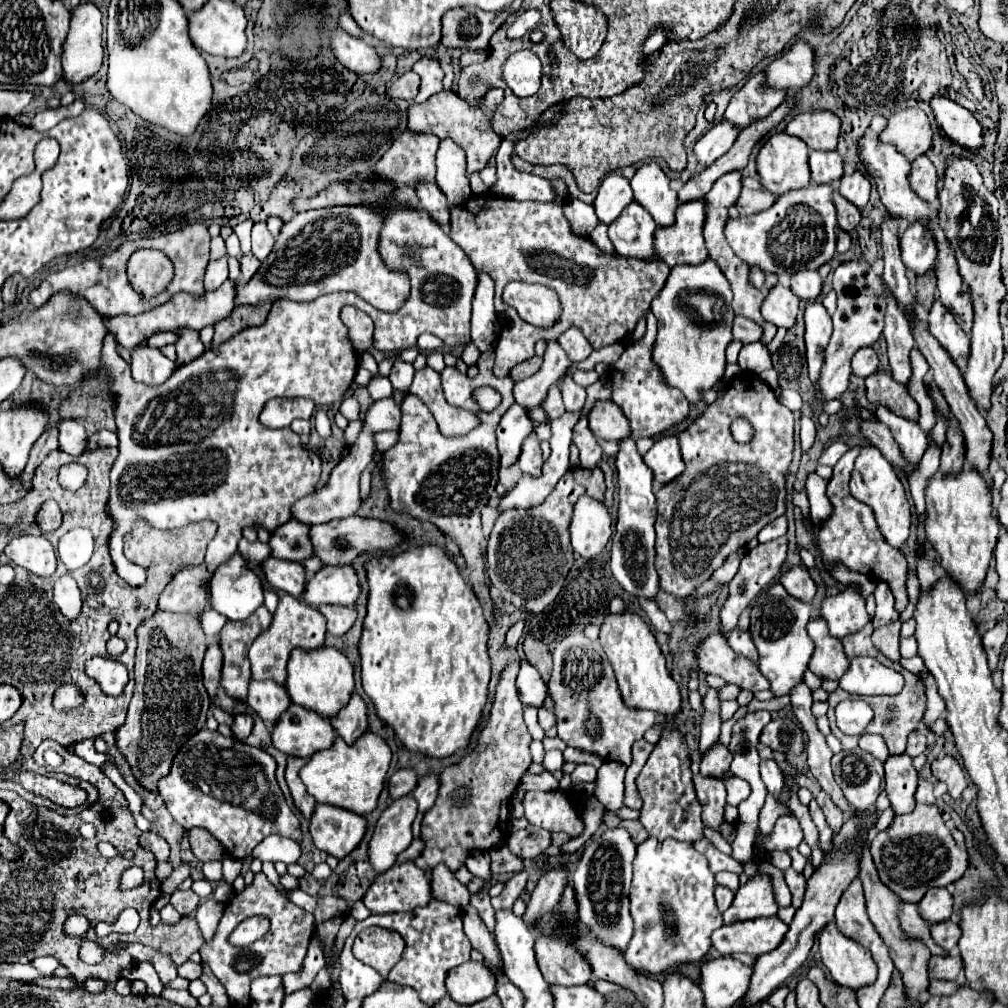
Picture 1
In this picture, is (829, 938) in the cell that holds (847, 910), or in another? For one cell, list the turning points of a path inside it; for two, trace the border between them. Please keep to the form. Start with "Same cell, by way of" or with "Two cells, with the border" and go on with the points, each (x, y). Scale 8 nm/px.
Two cells, with the border (834, 921), (836, 929), (839, 929), (839, 932), (844, 937), (857, 942), (857, 944), (869, 950), (875, 956)

